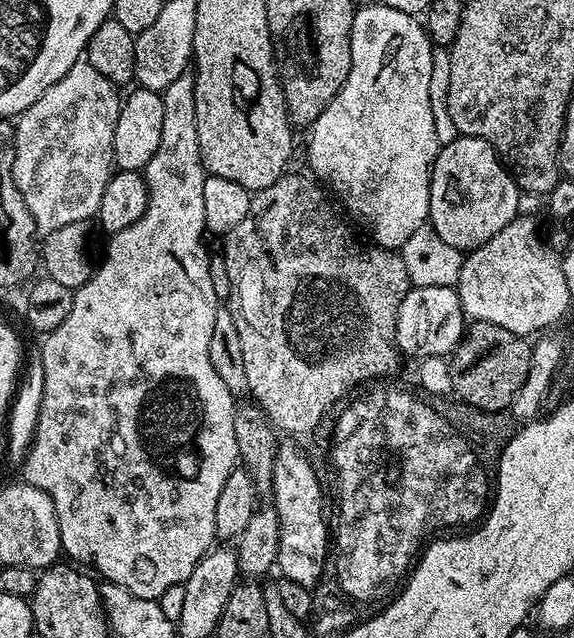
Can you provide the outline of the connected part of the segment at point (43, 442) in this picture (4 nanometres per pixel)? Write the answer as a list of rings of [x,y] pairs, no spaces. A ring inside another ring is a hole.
[[[184,73],[173,81],[173,85],[161,92],[165,110],[161,124],[161,145],[153,153],[153,161],[145,169],[149,205],[145,213],[129,229],[110,236],[106,241],[107,252],[101,255],[101,262],[85,285],[74,288],[73,305],[69,317],[45,336],[41,343],[45,369],[44,397],[41,399],[40,417],[35,436],[27,457],[22,463],[22,478],[30,487],[45,492],[53,501],[61,533],[62,554],[68,560],[90,569],[106,582],[123,586],[137,597],[158,600],[169,585],[184,584],[193,569],[212,550],[216,542],[215,522],[217,521],[217,497],[225,485],[225,477],[237,465],[239,458],[237,439],[234,436],[234,415],[236,396],[225,389],[225,381],[217,377],[213,361],[209,361],[209,340],[213,338],[213,321],[217,310],[217,300],[211,280],[213,268],[207,256],[207,247],[202,243],[205,236],[205,181],[208,174],[203,170],[201,149],[197,141],[197,97],[195,96],[194,74]]]

